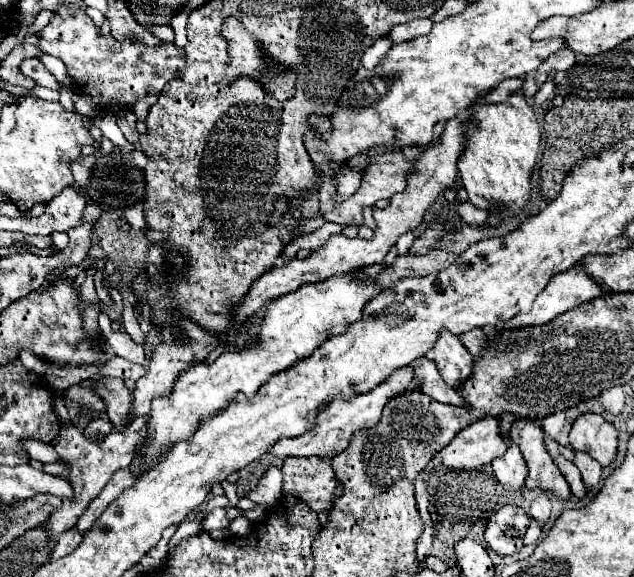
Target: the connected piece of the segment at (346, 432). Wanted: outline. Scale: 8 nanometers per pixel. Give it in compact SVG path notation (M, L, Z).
M403 367L403 369L397 369L389 375L387 381L383 381L381 385L377 385L375 389L371 389L369 393L363 393L363 395L357 395L357 397L351 397L351 399L333 399L323 411L319 411L317 415L317 429L301 435L301 437L293 437L293 439L281 439L277 441L267 455L271 457L321 457L321 459L327 459L327 457L333 457L337 453L341 453L351 435L355 431L361 431L361 429L369 429L369 427L375 427L381 419L381 411L385 407L385 403L393 397L393 395L399 395L403 391L411 391L411 389L419 389L417 387L417 381L413 379L413 371L411 367Z

